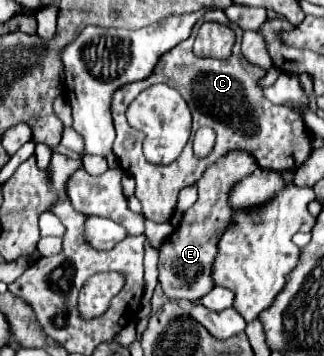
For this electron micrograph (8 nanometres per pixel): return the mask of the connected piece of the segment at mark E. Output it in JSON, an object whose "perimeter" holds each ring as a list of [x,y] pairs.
{"perimeter":[[[233,150],[209,166],[199,180],[199,200],[195,206],[183,212],[183,222],[167,236],[159,248],[159,284],[169,300],[199,300],[213,290],[213,260],[217,256],[217,242],[221,234],[233,222],[233,208],[229,204],[229,192],[237,182],[251,176],[257,162],[243,150]]]}

